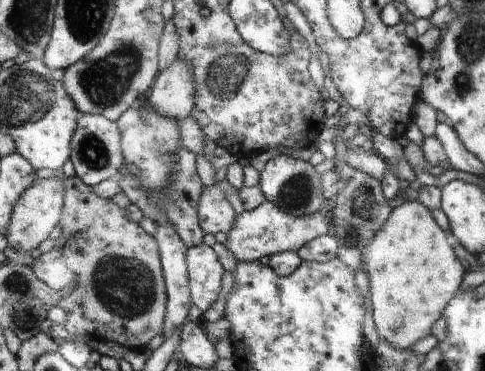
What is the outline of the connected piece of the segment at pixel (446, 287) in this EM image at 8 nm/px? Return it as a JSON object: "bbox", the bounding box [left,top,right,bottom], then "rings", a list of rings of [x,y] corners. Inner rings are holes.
{"bbox":[361,195,463,351],"rings":[[[409,195],[393,213],[387,217],[383,227],[373,235],[367,247],[361,249],[361,269],[369,279],[369,303],[373,313],[373,323],[379,339],[385,339],[391,347],[409,351],[411,345],[429,333],[433,321],[443,313],[447,303],[455,297],[457,287],[463,277],[463,267],[455,259],[451,247],[447,245],[445,233],[437,227],[433,213],[417,201],[415,195]]]}

